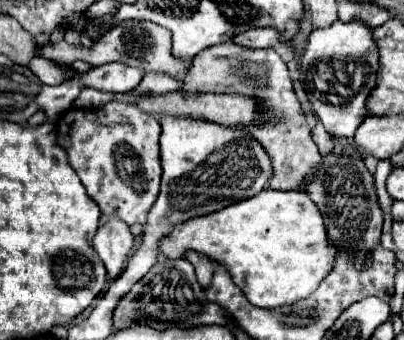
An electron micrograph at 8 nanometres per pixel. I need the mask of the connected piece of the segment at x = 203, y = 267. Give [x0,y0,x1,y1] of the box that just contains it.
[185,252,213,288]

